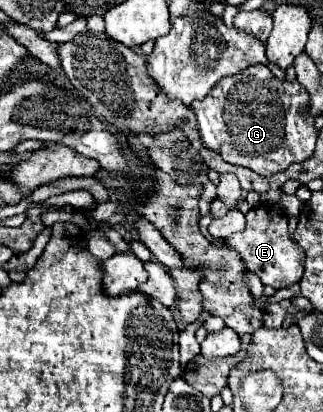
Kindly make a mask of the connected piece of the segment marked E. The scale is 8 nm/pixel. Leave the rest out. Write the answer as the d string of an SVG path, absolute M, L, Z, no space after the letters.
M259 205L247 213L247 227L243 233L235 233L225 241L235 253L241 255L241 261L245 269L255 273L263 285L271 285L273 289L291 287L297 283L303 275L301 261L305 253L297 247L295 241L291 241L287 231L287 215L279 207Z

